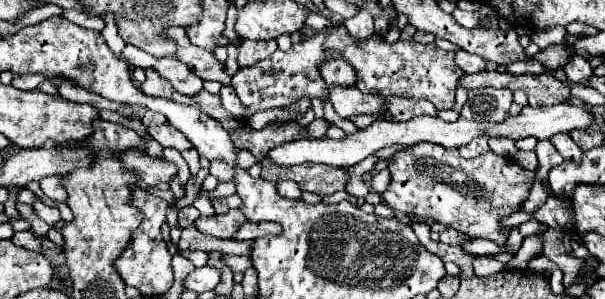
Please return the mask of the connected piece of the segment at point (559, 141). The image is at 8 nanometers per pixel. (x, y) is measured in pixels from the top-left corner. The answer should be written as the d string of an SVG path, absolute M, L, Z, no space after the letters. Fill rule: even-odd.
M559 133L551 137L553 145L557 147L557 151L563 155L565 161L581 161L581 157L585 155L585 151L569 137L569 133Z

